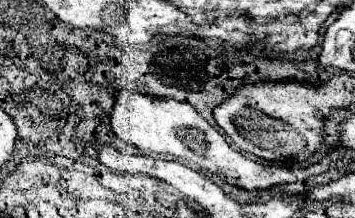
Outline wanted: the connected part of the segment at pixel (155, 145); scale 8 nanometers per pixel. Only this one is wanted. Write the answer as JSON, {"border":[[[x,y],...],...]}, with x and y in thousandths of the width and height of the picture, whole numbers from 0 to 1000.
{"border":[[[352,385],[318,468],[313,495],[313,596],[330,633],[330,670],[313,670],[341,697],[361,706],[361,679],[392,679],[403,706],[476,706],[504,734],[527,734],[527,752],[555,752],[561,780],[583,780],[583,807],[594,798],[606,826],[634,826],[639,844],[690,862],[690,872],[758,872],[775,844],[803,844],[803,835],[837,835],[831,798],[820,771],[797,761],[758,761],[758,752],[730,752],[701,725],[690,725],[679,697],[656,688],[639,642],[527,468],[499,468],[487,450],[431,450],[414,431],[380,431],[380,404]]]}

